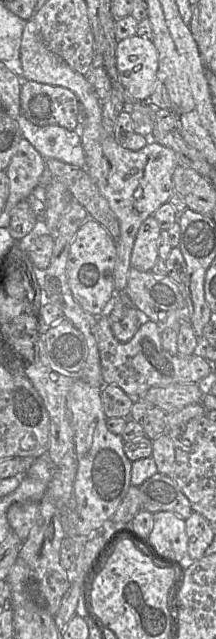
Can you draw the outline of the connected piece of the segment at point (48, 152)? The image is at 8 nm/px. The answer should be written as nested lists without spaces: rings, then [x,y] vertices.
[[[20,115],[17,118],[22,136],[26,138],[44,159],[58,159],[85,168],[85,152],[80,132],[58,125],[39,127]]]

